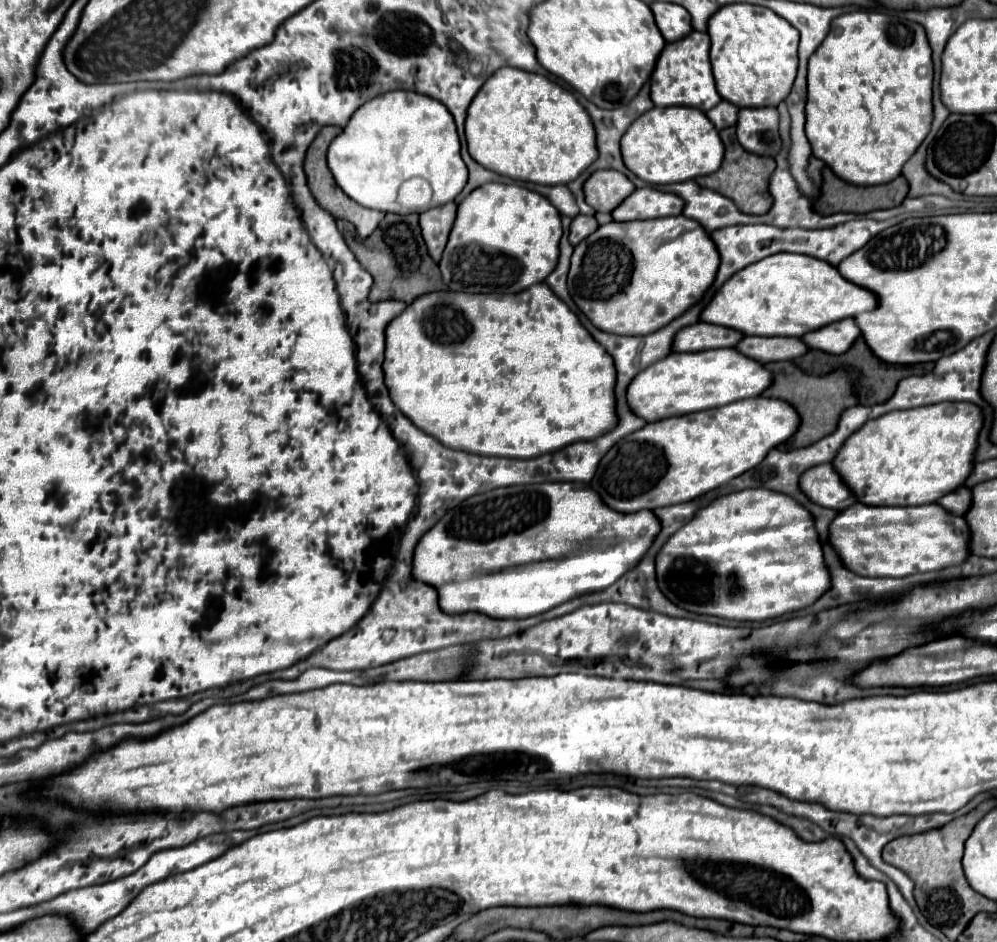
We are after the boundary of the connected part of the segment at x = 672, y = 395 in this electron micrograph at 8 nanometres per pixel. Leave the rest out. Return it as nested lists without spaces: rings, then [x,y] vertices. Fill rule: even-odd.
[[[709,349],[697,353],[671,353],[639,373],[627,387],[627,403],[641,419],[659,421],[675,415],[687,415],[721,407],[739,399],[761,395],[773,381],[773,375],[761,363],[739,355],[735,349]]]

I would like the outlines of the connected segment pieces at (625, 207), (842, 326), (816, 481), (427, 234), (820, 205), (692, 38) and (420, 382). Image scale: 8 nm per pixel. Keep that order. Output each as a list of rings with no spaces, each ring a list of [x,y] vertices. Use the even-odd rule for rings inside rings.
[[[651,187],[635,189],[611,217],[615,221],[635,221],[635,219],[655,219],[655,217],[669,217],[681,215],[683,199],[673,193],[663,193]]]
[[[841,319],[839,323],[831,323],[827,327],[821,327],[819,331],[811,331],[803,337],[803,343],[807,343],[809,349],[819,349],[831,355],[845,353],[851,343],[861,335],[859,327],[853,319]]]
[[[823,463],[819,467],[811,467],[811,471],[803,473],[799,479],[799,489],[817,505],[841,511],[853,503],[857,503],[855,495],[843,483],[843,479],[835,473],[831,463]]]
[[[445,203],[441,207],[433,207],[433,209],[419,213],[421,235],[425,239],[425,245],[429,249],[431,259],[435,263],[441,261],[441,253],[447,245],[447,237],[449,237],[449,231],[453,227],[455,213],[457,213],[455,203]]]
[[[829,167],[823,169],[823,187],[821,187],[821,197],[813,203],[813,209],[821,215],[833,215],[833,213],[869,213],[875,209],[889,209],[897,207],[905,197],[907,197],[907,181],[899,175],[887,185],[877,185],[877,187],[857,187],[851,183],[845,183],[839,179]]]
[[[691,31],[687,37],[667,43],[661,51],[655,71],[651,75],[651,101],[657,107],[671,107],[671,105],[685,105],[695,107],[707,113],[715,107],[721,97],[715,89],[711,63],[709,63],[709,35],[701,31]]]
[[[535,283],[527,287],[527,291],[519,291],[515,295],[471,295],[471,293],[457,293],[457,291],[435,291],[417,297],[411,305],[405,307],[401,315],[397,315],[385,329],[387,349],[385,349],[385,385],[389,389],[389,397],[399,407],[403,415],[407,415],[421,431],[433,435],[443,445],[451,449],[459,449],[477,455],[495,455],[495,457],[517,457],[529,459],[539,457],[543,453],[553,453],[575,443],[587,441],[603,435],[615,423],[615,365],[611,355],[595,343],[595,339],[585,331],[579,323],[577,315],[549,289],[547,283]]]

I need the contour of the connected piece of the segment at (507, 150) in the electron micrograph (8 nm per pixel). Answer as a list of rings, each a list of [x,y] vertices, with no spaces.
[[[513,67],[497,69],[473,97],[465,135],[477,163],[515,181],[567,185],[597,159],[595,131],[577,99],[545,75]]]

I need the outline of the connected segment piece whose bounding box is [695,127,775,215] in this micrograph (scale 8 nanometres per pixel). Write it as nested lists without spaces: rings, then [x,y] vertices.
[[[735,127],[723,129],[723,131],[719,131],[719,135],[721,135],[721,141],[725,145],[725,159],[723,159],[719,171],[705,175],[705,177],[699,177],[695,181],[701,187],[707,187],[711,191],[717,191],[717,193],[729,197],[741,213],[753,213],[753,215],[767,213],[771,209],[771,203],[773,203],[767,185],[769,185],[771,171],[775,169],[775,161],[761,157],[761,155],[751,155],[749,151],[743,151],[743,147],[739,147],[739,141],[735,139]]]

